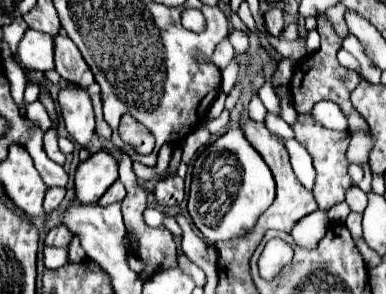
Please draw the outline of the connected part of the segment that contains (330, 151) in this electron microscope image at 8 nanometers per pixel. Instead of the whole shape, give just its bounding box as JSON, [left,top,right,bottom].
[292,115,352,211]

